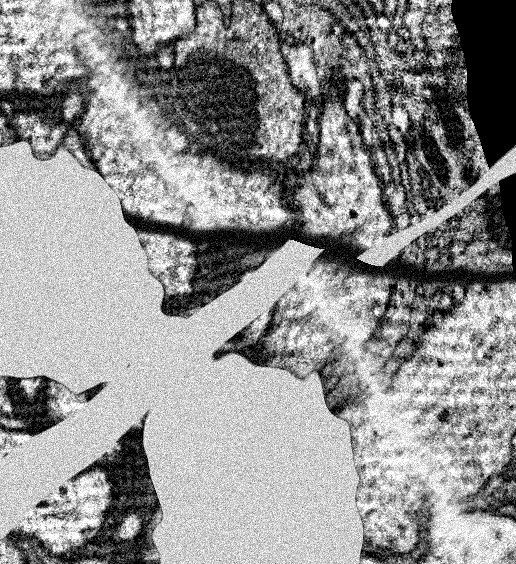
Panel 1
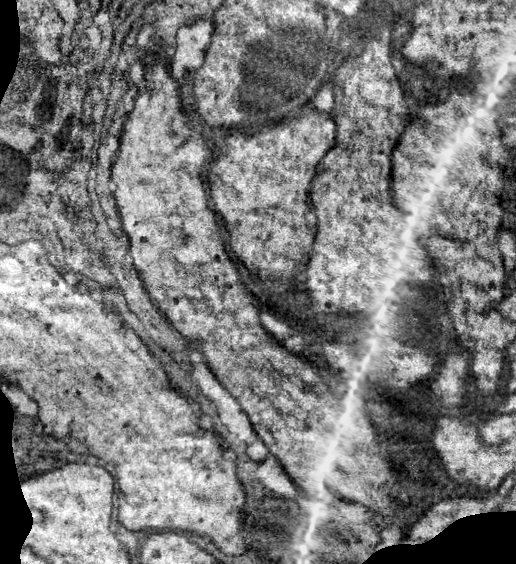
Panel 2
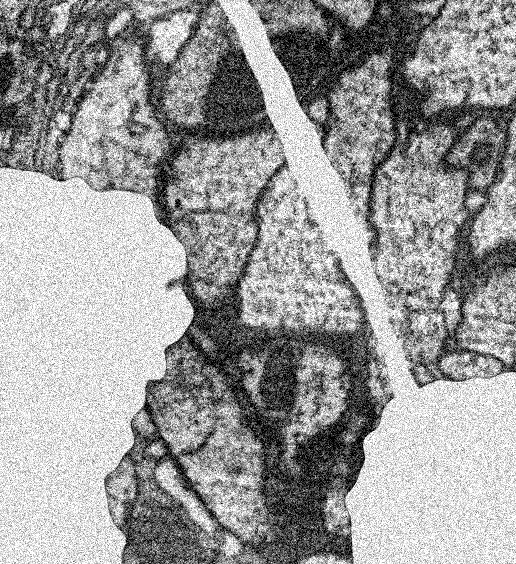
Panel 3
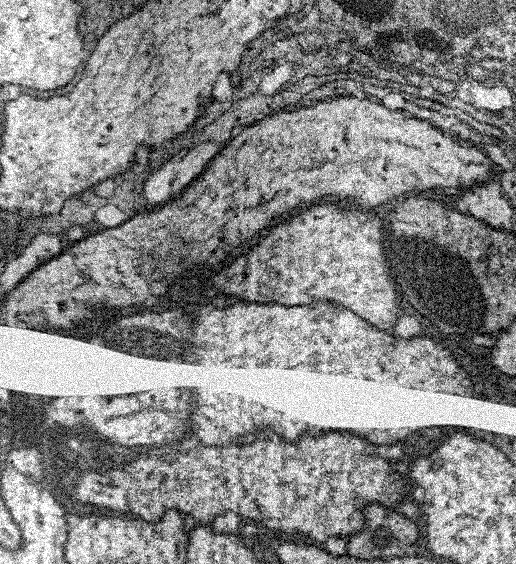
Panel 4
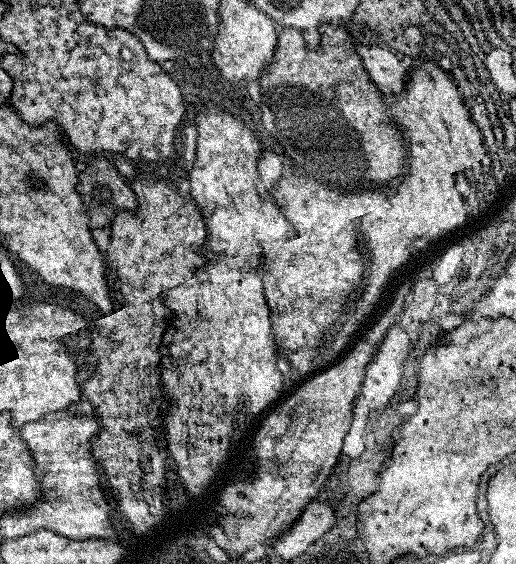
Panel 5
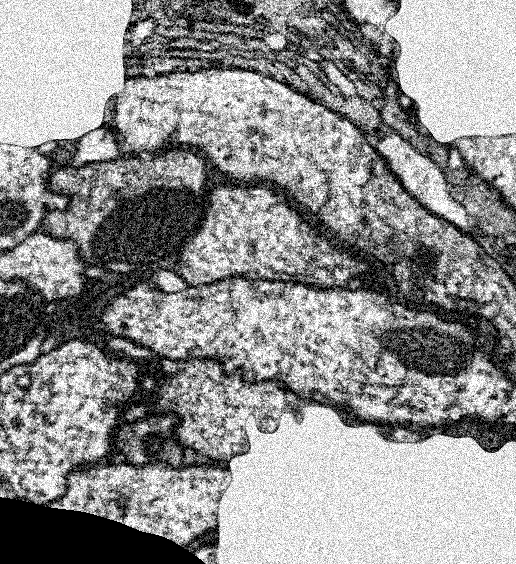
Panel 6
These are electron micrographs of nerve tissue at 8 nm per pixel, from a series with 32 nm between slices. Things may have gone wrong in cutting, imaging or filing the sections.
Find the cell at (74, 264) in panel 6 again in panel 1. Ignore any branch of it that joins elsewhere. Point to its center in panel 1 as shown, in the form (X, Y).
(161, 8)

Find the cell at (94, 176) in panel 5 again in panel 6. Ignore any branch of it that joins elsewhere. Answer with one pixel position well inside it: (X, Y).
(151, 440)

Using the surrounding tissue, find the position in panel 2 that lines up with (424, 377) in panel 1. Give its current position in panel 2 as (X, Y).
(116, 347)

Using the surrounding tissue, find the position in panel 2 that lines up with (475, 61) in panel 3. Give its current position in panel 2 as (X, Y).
(472, 29)

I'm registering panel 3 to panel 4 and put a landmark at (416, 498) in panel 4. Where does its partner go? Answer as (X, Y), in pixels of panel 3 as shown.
(451, 117)

